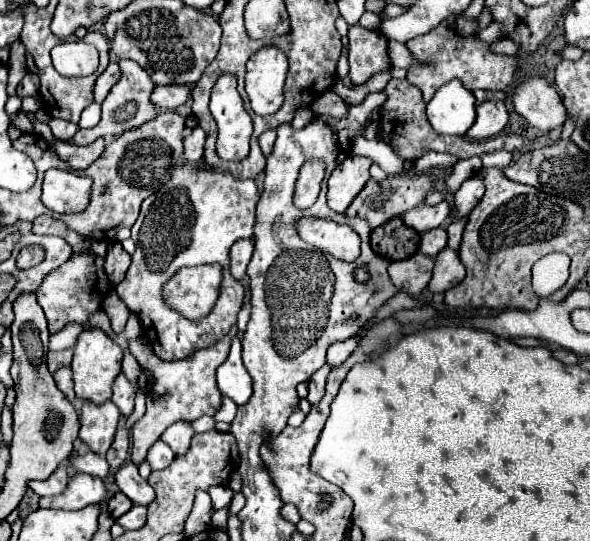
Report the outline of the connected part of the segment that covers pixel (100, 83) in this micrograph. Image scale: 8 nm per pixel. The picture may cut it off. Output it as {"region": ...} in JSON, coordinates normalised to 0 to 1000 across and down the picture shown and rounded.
{"region":[[[190,113],[180,124],[180,131],[163,146],[163,157],[159,157],[159,187],[163,190],[173,190],[180,183],[180,176],[183,176],[183,168],[197,157],[197,150],[200,150],[200,116]]]}

